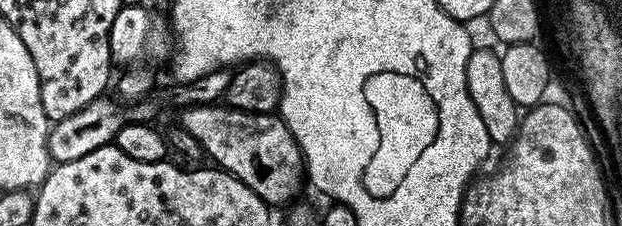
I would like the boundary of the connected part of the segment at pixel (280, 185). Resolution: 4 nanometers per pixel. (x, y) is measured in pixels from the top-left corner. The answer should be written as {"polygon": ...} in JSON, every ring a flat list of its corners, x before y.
{"polygon":[[213,104,211,106,190,106,179,111,180,119,178,125,186,128,194,140,204,150,209,159,213,158,215,165,224,170,227,174,233,174,242,184,246,184,263,200,269,207,277,208,283,202,291,203,300,185,305,185,306,171,304,169,304,157,290,132,286,128,283,118,275,113,255,114,249,110,238,110,227,104]]}

